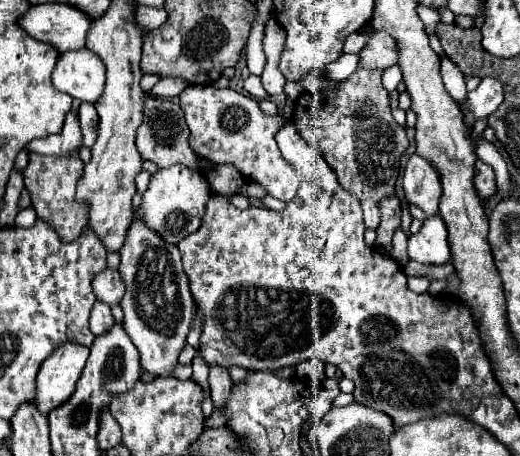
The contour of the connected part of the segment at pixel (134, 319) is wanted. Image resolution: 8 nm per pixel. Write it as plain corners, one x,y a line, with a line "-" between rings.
134,215
126,243
120,249
120,275
126,287
120,301
124,311
124,329
140,353
142,369
152,375
168,377
178,363
178,353
186,345
186,335
196,309
178,247
162,241
160,235
152,233

